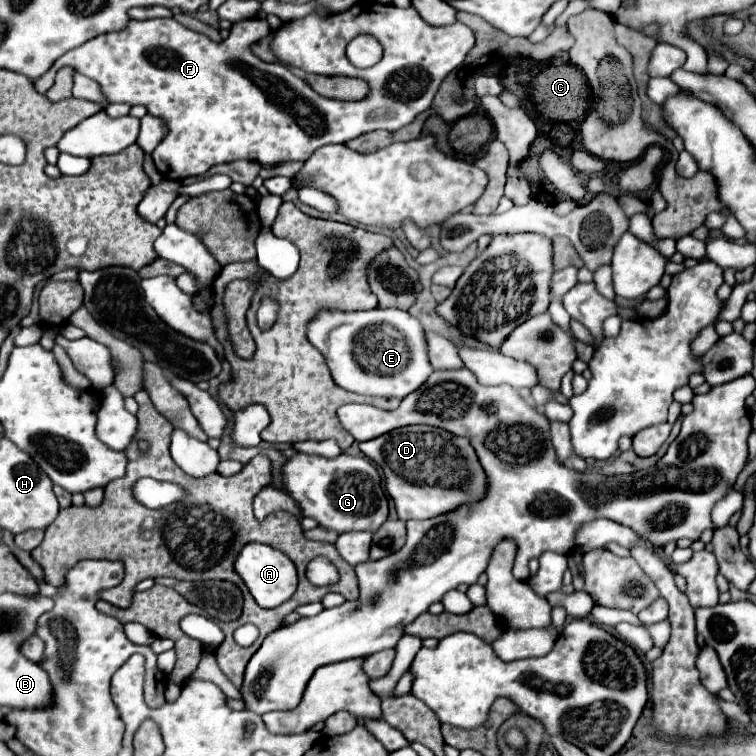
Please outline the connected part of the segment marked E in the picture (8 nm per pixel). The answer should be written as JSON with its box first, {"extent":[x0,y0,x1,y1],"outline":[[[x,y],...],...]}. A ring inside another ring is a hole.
{"extent":[308,308,432,400],"outline":[[[322,308],[322,312],[308,322],[308,340],[326,358],[334,382],[356,394],[396,396],[402,400],[420,388],[432,374],[424,328],[404,310],[374,308],[344,312]]]}

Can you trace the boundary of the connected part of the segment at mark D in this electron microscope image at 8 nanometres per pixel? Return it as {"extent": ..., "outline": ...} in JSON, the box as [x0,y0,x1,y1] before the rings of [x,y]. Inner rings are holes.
{"extent":[360,428,486,520],"outline":[[[396,428],[368,442],[360,442],[360,450],[382,468],[386,490],[394,500],[400,520],[426,520],[438,514],[446,514],[460,504],[474,502],[486,496],[486,476],[470,442],[466,438],[452,436],[450,432],[444,432],[440,428]]]}

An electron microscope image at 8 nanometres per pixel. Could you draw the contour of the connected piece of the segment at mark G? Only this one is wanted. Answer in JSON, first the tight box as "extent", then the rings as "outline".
{"extent":[282,452,388,534],"outline":[[[298,452],[282,466],[282,488],[296,502],[302,518],[314,518],[318,526],[334,530],[336,534],[354,532],[354,530],[376,532],[388,518],[388,500],[382,492],[378,470],[364,456],[348,456],[342,452],[336,458],[324,458],[316,454]]]}

